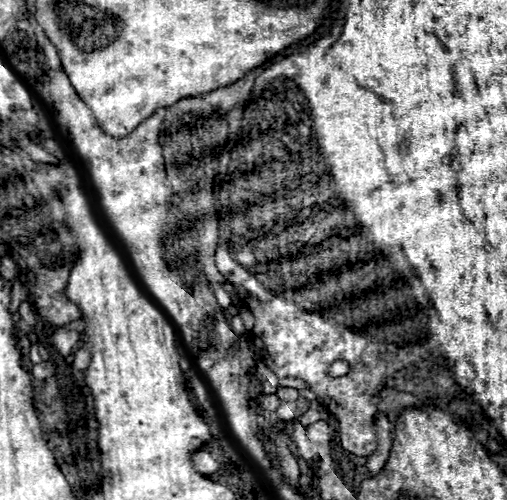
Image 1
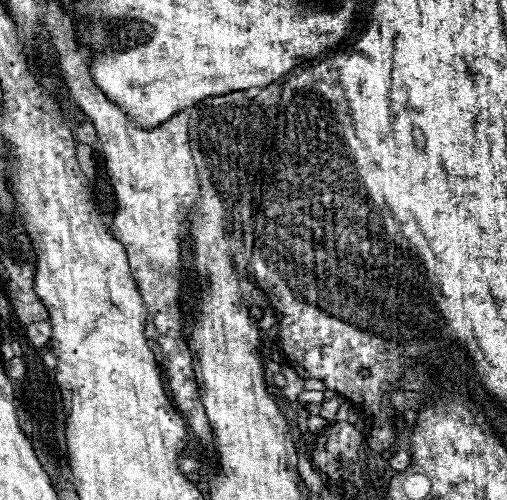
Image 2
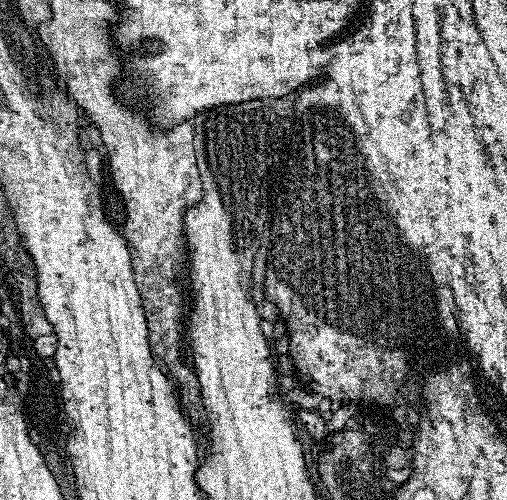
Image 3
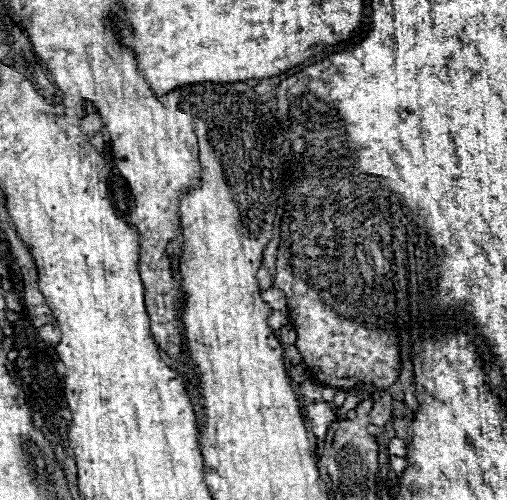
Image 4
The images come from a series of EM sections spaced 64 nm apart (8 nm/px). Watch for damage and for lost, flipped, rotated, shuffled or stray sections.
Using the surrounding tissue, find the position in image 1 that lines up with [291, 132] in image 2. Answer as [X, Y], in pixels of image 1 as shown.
[265, 129]

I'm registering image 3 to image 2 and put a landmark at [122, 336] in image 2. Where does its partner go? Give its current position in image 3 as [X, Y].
[131, 349]

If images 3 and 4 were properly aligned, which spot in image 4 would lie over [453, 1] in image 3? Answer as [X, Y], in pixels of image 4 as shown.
[448, 10]

